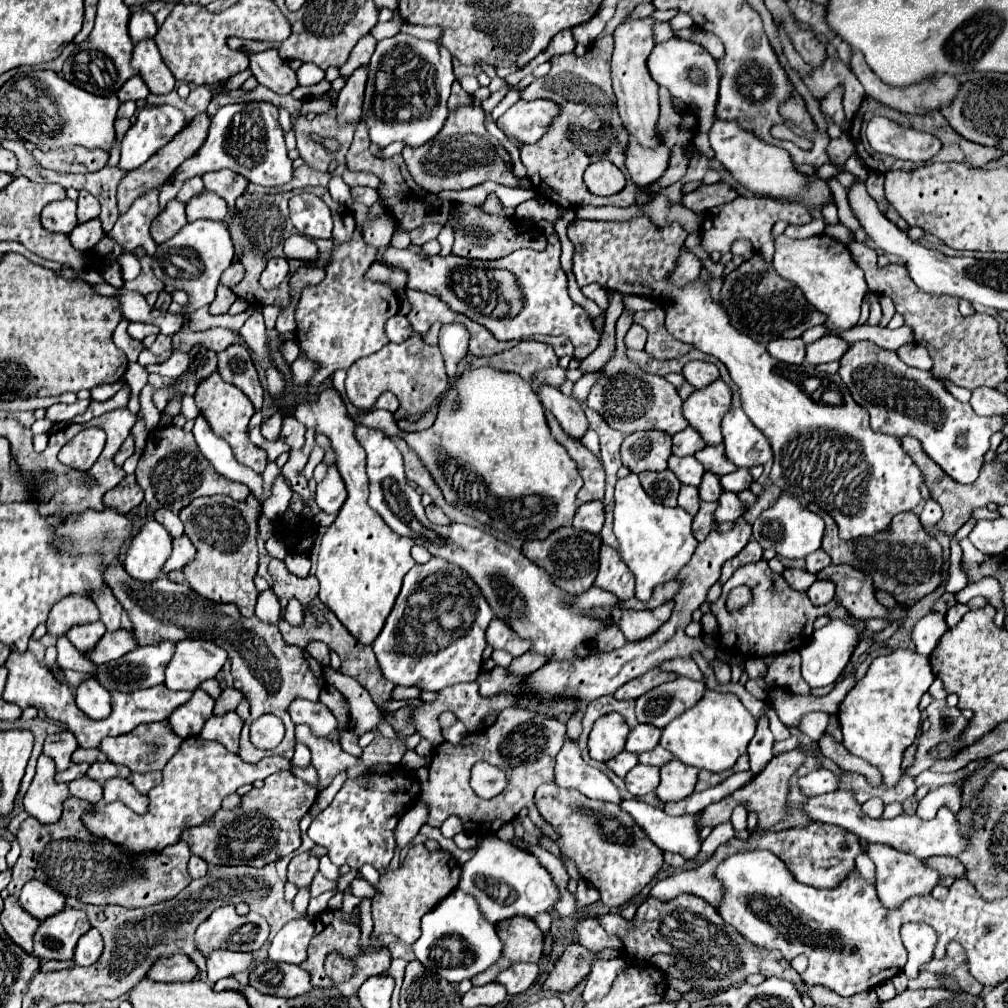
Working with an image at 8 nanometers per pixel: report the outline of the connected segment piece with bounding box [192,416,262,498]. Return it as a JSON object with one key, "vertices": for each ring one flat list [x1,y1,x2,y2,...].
{"vertices":[[202,416,196,418,196,424,194,424,192,432,194,432,194,438,196,438,196,444,198,444,200,452,204,454,204,458,208,458,212,462,216,472,220,472,222,476,226,476,230,480,238,480,238,482,246,484,252,490,252,494,256,498,260,498,262,476,258,472,250,470,248,466,238,464,230,446,210,430,208,422]]}

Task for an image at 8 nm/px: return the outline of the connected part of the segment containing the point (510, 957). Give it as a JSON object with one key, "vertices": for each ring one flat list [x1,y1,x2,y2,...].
{"vertices":[[514,916,496,924,496,932,504,944,502,956,492,964,492,968,472,978,474,986,484,986,494,982,494,978,504,968,516,962,538,962,542,958,544,936,542,936,542,930,534,924,534,920,526,916]]}

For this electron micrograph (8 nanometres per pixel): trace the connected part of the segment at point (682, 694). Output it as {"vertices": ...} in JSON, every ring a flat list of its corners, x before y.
{"vertices":[[680,676,640,696,636,700,636,718,640,724,664,728,670,720,692,708,702,698,702,694,704,694,702,682]]}

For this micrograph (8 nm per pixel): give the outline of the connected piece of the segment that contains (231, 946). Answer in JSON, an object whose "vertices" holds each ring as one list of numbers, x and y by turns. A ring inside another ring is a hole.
{"vertices":[[222,906,196,930,196,944,202,954,208,954,212,948,254,952,264,946,268,932,268,922,260,914,238,916,234,906]]}

